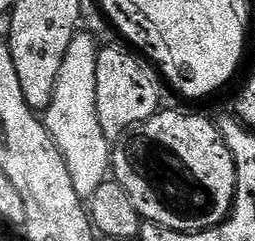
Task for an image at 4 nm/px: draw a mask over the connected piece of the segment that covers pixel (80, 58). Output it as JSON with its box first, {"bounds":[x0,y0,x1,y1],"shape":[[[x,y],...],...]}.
{"bounds":[44,31,112,199],"shape":[[[85,31],[75,33],[72,43],[68,43],[68,51],[64,54],[64,64],[60,66],[60,76],[56,78],[56,91],[52,95],[52,103],[44,110],[44,124],[52,135],[60,155],[64,155],[64,163],[68,163],[68,175],[72,175],[72,187],[76,187],[76,195],[90,199],[101,184],[108,179],[112,169],[112,142],[100,128],[100,118],[96,116],[96,59],[100,46],[98,41]]]}

